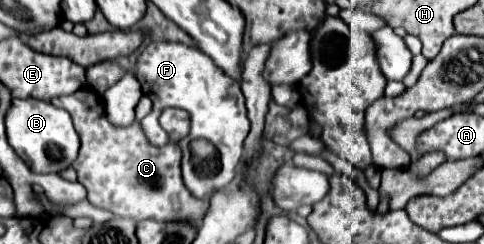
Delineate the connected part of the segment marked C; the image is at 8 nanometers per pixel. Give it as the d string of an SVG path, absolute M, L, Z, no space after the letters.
M81 87L73 95L53 97L51 103L69 111L73 117L75 129L81 139L79 157L73 163L73 169L79 175L79 183L87 189L87 199L91 205L99 209L107 209L117 217L133 217L141 219L157 219L157 221L173 221L185 219L193 223L201 223L207 203L199 201L189 193L181 179L181 151L179 149L161 149L153 147L145 133L141 131L141 123L133 121L129 127L113 127L103 111L103 101L89 87Z

